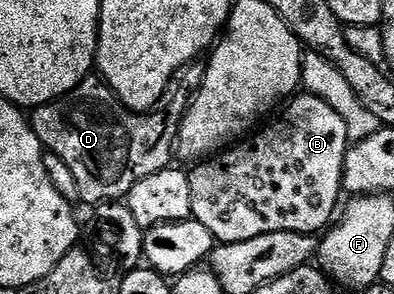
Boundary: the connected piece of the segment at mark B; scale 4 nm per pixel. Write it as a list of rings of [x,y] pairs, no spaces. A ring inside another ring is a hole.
[[[309,93],[297,94],[295,98],[283,108],[283,110],[284,109],[285,111],[282,112],[273,123],[266,124],[267,122],[265,122],[259,130],[255,133],[249,134],[243,141],[237,142],[235,145],[229,146],[227,149],[211,157],[205,158],[203,161],[197,162],[195,166],[193,166],[196,168],[194,168],[193,171],[189,170],[187,172],[188,181],[190,183],[192,218],[199,221],[202,225],[206,225],[206,229],[210,229],[212,238],[217,244],[250,241],[250,237],[262,237],[262,233],[282,233],[283,231],[289,231],[290,233],[310,235],[323,232],[325,228],[333,222],[334,212],[337,210],[336,198],[338,198],[339,195],[342,195],[344,155],[348,152],[350,146],[346,123],[342,121],[342,117],[340,117],[338,113],[335,112],[335,109],[323,100],[322,97],[311,95]]]

